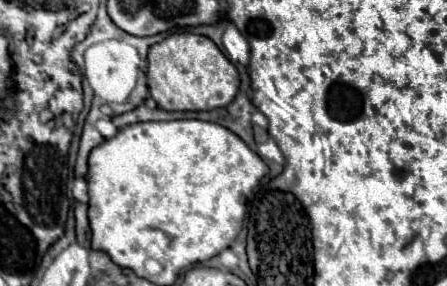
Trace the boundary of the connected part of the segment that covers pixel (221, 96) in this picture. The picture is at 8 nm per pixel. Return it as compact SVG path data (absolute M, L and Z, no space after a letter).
M175 32L151 46L149 66L147 66L147 86L163 110L213 110L227 106L239 90L237 68L223 56L207 36L191 32Z

